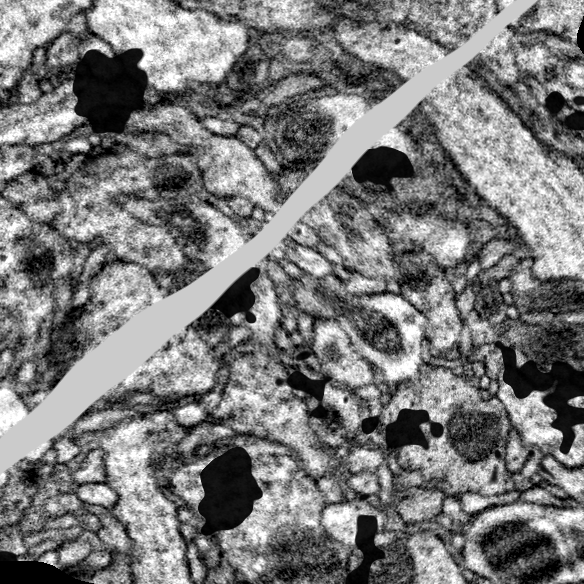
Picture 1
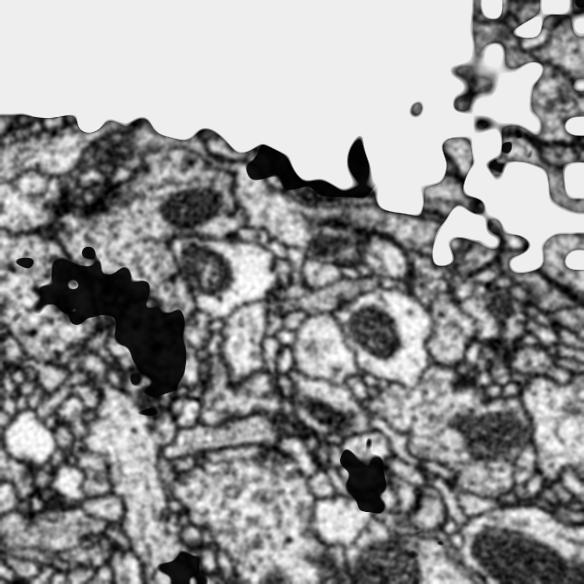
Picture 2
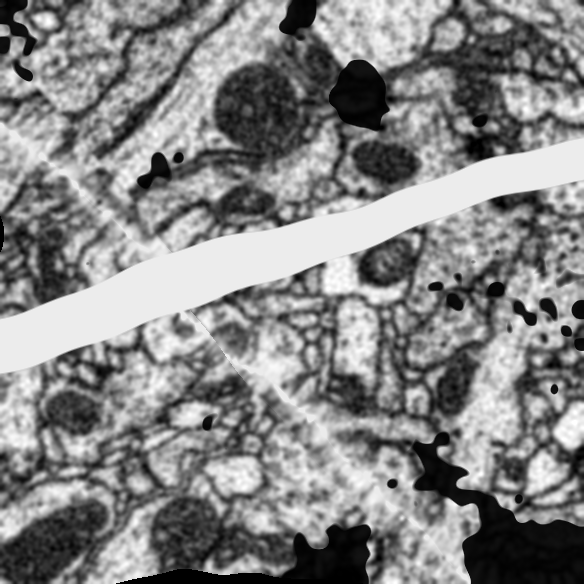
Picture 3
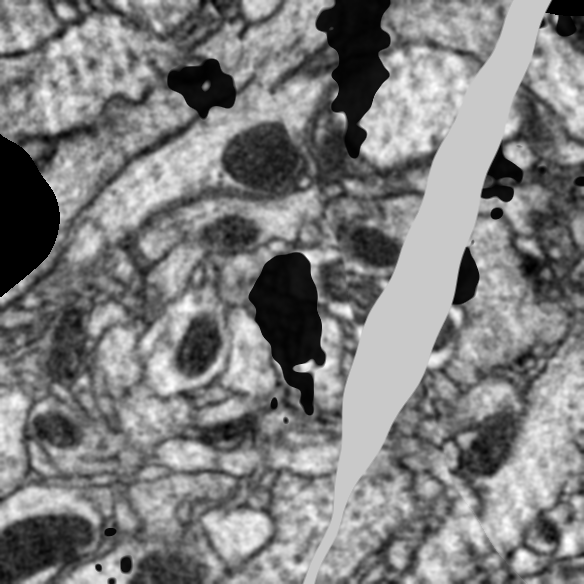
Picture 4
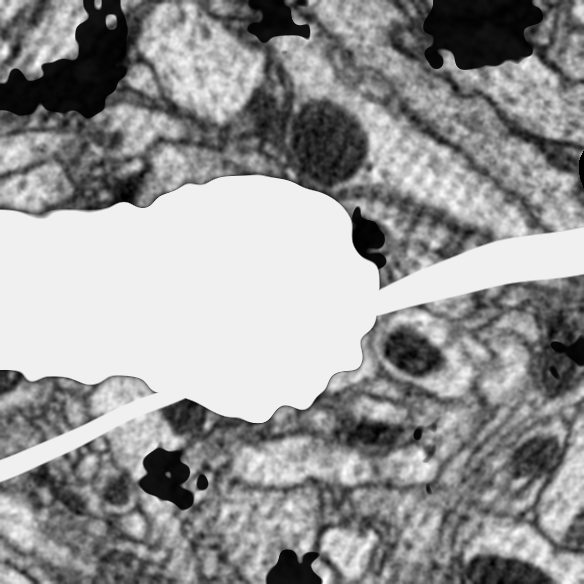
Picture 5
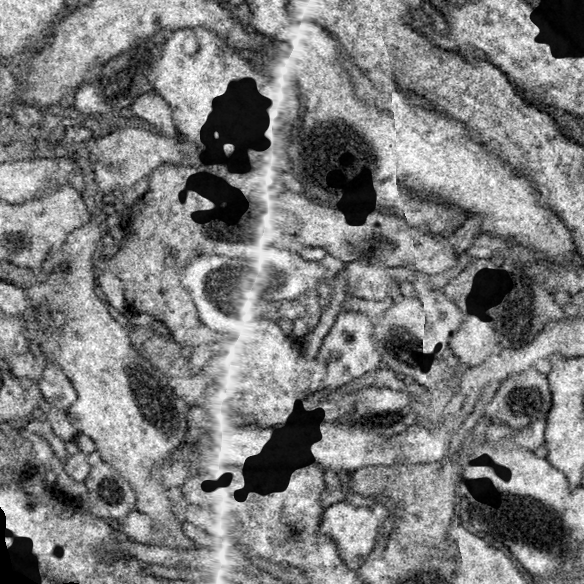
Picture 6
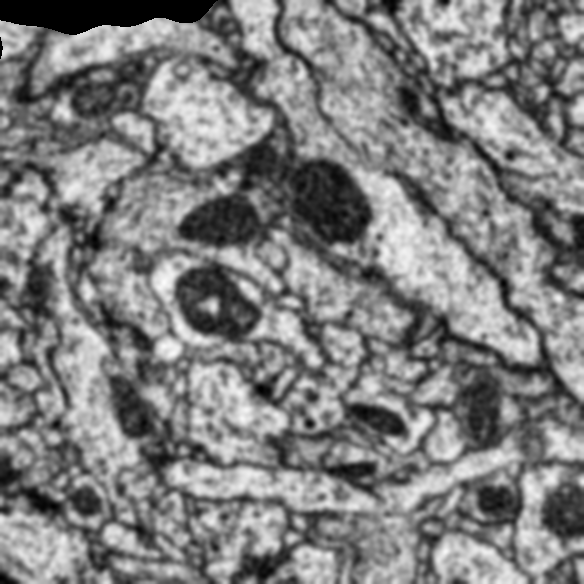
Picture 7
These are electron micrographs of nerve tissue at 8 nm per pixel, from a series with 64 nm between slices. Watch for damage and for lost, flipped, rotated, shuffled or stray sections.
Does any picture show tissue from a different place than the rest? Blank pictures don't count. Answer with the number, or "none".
none

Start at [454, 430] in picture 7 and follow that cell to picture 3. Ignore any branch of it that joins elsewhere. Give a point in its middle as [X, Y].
[96, 266]

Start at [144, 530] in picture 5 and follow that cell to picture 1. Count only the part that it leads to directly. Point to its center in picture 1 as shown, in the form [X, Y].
[92, 493]

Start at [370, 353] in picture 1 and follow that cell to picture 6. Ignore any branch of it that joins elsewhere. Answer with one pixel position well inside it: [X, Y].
[413, 344]

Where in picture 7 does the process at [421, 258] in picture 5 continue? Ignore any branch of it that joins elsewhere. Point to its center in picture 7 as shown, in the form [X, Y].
[398, 365]

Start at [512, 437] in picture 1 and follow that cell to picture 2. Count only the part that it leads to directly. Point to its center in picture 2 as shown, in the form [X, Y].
[528, 457]

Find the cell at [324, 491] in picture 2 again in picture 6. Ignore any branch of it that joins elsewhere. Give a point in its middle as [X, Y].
[332, 495]

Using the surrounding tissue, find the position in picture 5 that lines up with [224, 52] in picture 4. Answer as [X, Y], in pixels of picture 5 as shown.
[373, 11]

